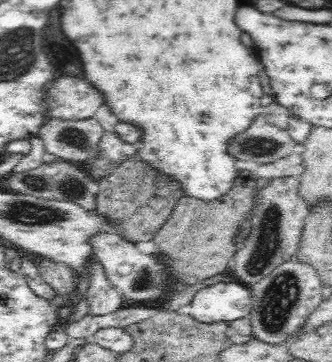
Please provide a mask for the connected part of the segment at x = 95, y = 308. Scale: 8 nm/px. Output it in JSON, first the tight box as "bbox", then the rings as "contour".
{"bbox":[86,259,125,316],"contour":[[[95,259],[92,260],[92,264],[88,263],[87,269],[89,270],[90,280],[86,294],[86,301],[89,303],[86,316],[103,316],[118,312],[125,303],[120,294],[105,279],[102,266]]]}

